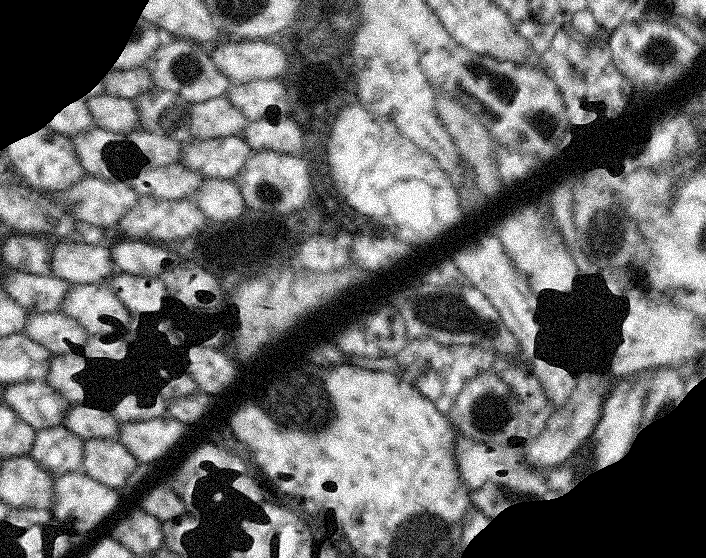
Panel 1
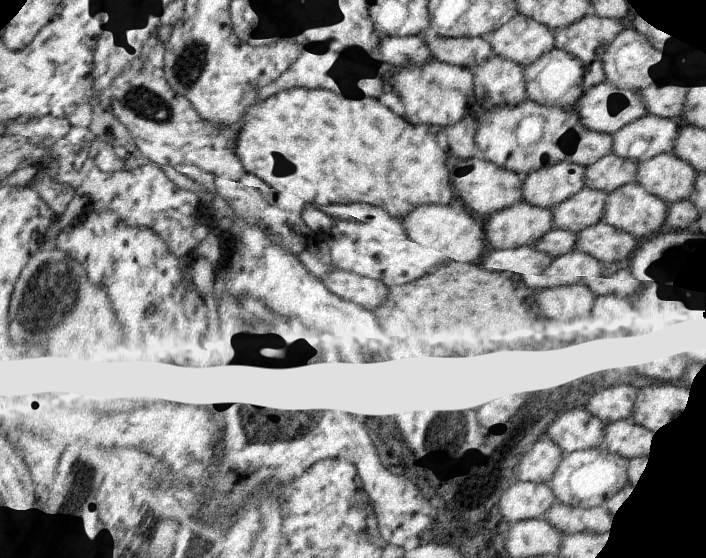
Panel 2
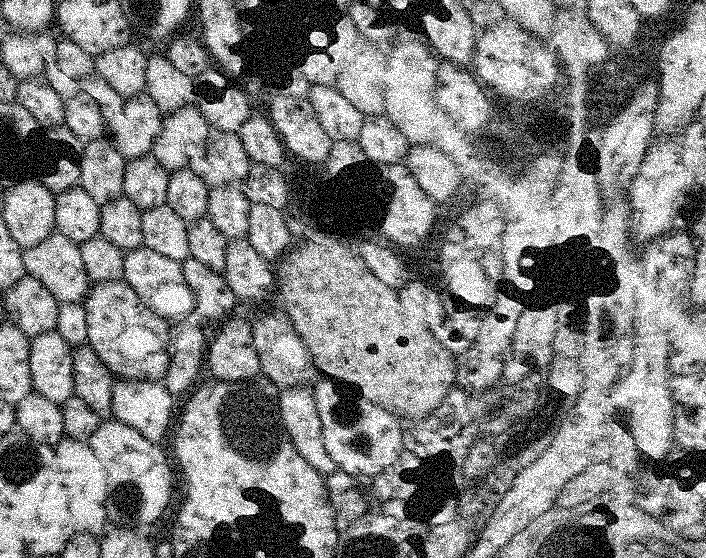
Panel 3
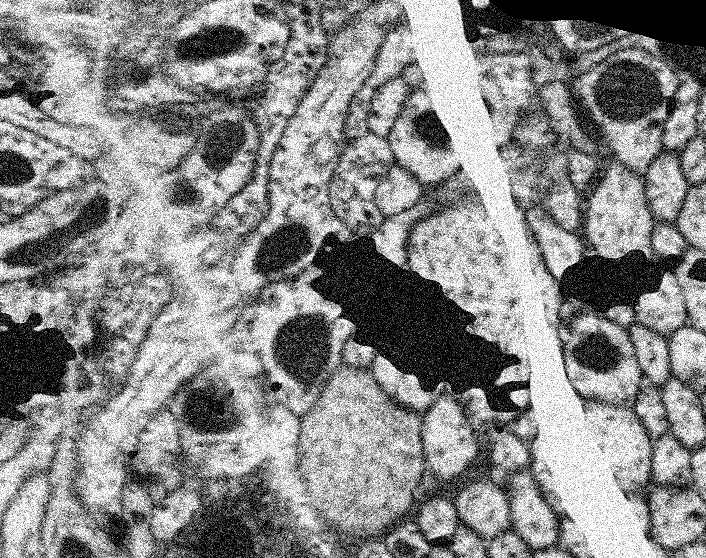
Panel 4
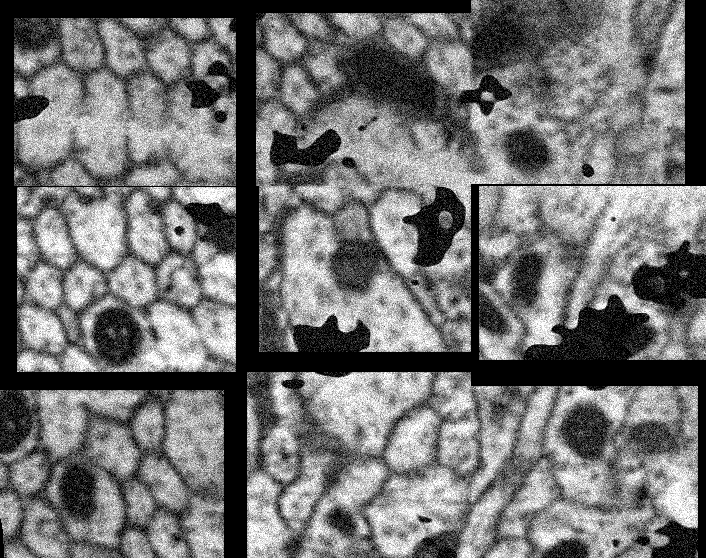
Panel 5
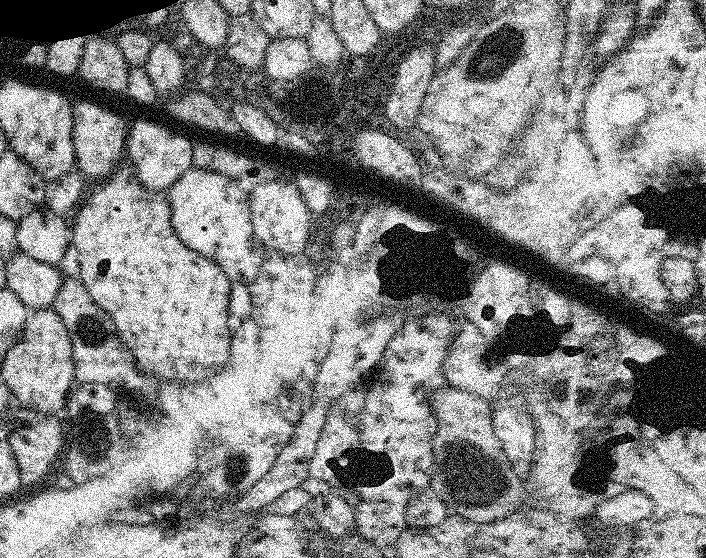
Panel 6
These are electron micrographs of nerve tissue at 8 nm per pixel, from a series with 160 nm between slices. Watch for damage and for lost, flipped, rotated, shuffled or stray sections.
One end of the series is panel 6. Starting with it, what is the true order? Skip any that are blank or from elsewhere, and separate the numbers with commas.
6, 2, 4, 5, 1, 3

